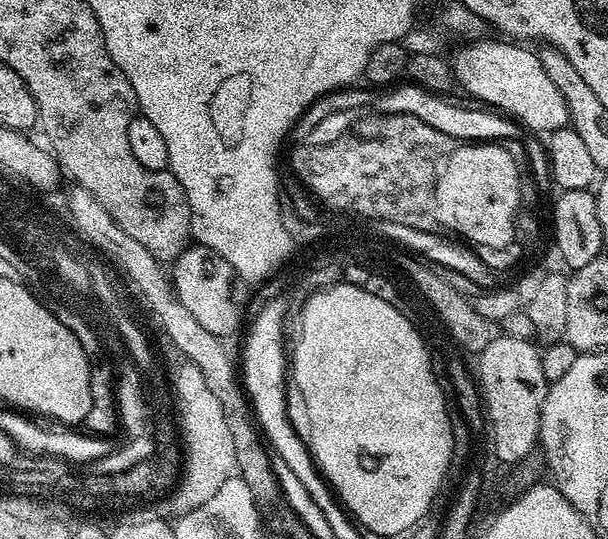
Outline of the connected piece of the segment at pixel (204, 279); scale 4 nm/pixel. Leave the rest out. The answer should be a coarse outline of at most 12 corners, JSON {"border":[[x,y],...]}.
{"border":[[191,244],[172,265],[174,294],[212,335],[242,325],[243,282]]}

